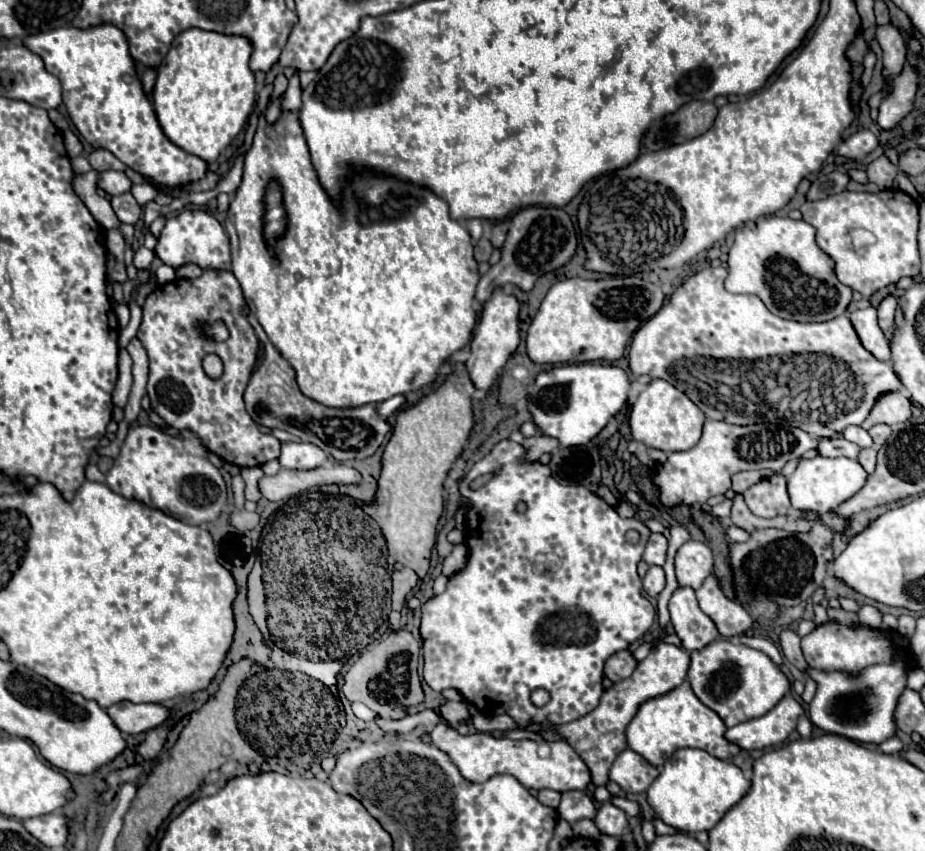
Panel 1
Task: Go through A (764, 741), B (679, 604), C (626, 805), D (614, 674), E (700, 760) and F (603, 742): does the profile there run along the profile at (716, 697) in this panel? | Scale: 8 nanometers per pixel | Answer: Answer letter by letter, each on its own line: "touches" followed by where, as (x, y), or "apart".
A: touches (761, 715)
B: touches (705, 645)
C: apart
D: apart
E: apart
F: touches (689, 665)

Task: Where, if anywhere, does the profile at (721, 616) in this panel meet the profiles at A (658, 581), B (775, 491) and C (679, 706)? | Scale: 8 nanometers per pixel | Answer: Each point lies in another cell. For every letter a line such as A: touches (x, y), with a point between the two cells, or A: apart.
A: apart
B: apart
C: apart

